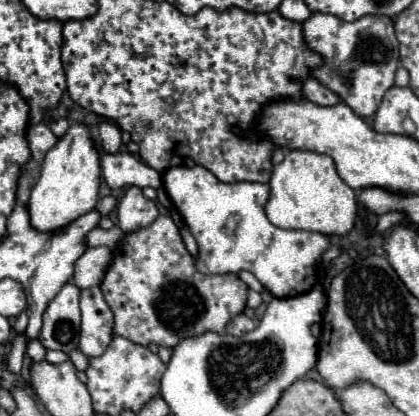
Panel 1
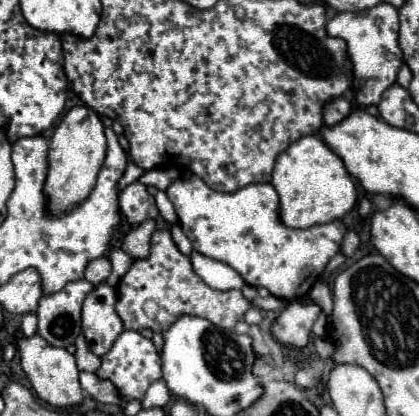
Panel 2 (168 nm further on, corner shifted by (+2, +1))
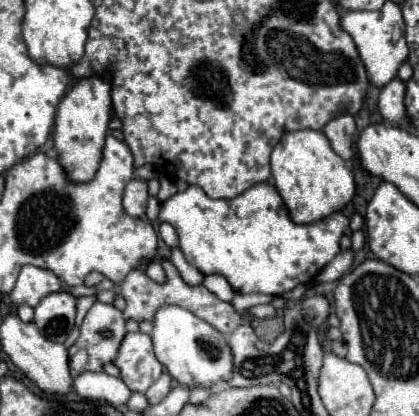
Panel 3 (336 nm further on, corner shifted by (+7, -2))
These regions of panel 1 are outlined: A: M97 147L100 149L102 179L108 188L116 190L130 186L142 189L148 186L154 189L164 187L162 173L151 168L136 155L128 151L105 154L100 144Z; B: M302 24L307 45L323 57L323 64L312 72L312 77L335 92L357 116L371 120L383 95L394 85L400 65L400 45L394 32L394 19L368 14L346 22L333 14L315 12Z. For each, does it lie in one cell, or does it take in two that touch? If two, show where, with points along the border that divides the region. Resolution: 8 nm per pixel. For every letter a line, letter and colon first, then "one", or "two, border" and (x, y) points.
A: one
B: one

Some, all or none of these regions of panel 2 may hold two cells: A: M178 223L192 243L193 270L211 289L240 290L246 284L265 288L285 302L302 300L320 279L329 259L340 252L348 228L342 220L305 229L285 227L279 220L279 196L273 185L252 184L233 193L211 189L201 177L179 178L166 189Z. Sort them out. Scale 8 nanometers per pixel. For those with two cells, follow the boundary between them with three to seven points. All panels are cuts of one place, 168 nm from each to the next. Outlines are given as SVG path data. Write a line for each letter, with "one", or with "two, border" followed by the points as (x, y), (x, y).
A: two, border (193, 250), (198, 250), (214, 260), (220, 260), (228, 264), (242, 278), (245, 284)

